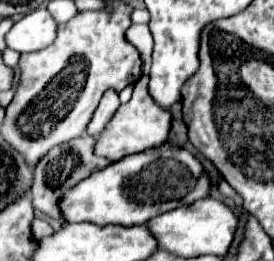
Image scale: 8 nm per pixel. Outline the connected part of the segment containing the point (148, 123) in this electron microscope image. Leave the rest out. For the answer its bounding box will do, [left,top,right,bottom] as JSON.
[96,78,172,160]

